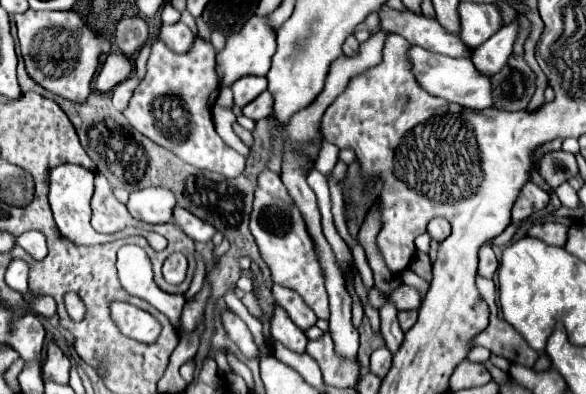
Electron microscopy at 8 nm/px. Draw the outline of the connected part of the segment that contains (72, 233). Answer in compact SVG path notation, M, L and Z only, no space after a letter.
M62 164L62 166L52 168L48 200L50 200L52 212L54 212L56 226L64 238L68 238L70 242L74 242L78 246L92 246L92 244L102 242L102 234L98 234L90 226L92 192L94 192L94 172L92 170L86 170L82 166L74 166L74 164Z

